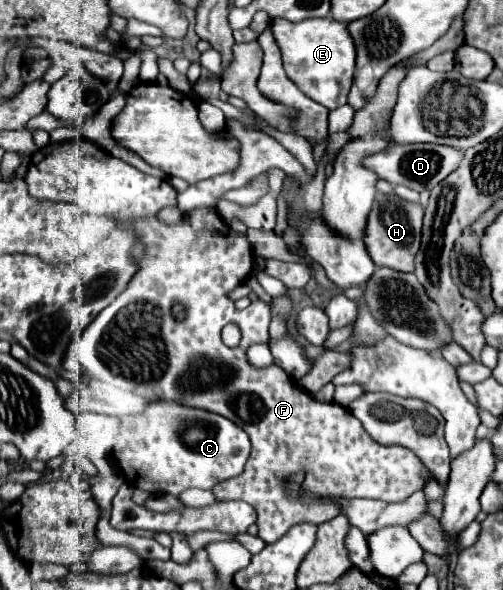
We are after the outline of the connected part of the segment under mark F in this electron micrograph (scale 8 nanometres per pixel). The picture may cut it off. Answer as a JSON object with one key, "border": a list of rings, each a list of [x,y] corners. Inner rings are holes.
{"border":[[[203,206],[203,208],[197,208],[197,210],[191,210],[191,212],[183,214],[183,218],[179,220],[179,224],[165,224],[165,222],[159,220],[159,216],[139,218],[137,222],[135,222],[135,220],[131,222],[129,230],[131,230],[131,232],[135,234],[135,238],[145,246],[143,256],[141,256],[139,262],[137,262],[137,272],[135,272],[135,276],[129,280],[127,288],[125,288],[107,308],[103,308],[103,310],[97,314],[97,318],[95,318],[81,334],[77,334],[77,336],[73,338],[73,342],[69,344],[69,350],[67,350],[67,356],[65,356],[65,362],[63,362],[63,364],[65,364],[65,366],[71,366],[73,362],[77,362],[79,368],[83,368],[83,370],[89,372],[93,378],[99,378],[99,380],[105,380],[105,370],[109,370],[111,376],[113,376],[115,386],[125,388],[125,390],[131,390],[131,392],[137,392],[137,394],[141,394],[141,396],[147,398],[147,400],[171,400],[171,402],[179,402],[181,406],[187,406],[187,408],[201,408],[201,410],[217,412],[217,414],[229,418],[231,422],[239,424],[239,426],[249,434],[249,438],[251,438],[251,456],[249,456],[249,460],[247,460],[247,464],[245,464],[243,474],[239,474],[239,476],[235,476],[235,478],[229,478],[229,480],[225,480],[225,482],[219,482],[219,484],[213,488],[213,494],[217,496],[217,500],[243,500],[243,502],[251,504],[251,506],[257,510],[259,538],[263,538],[265,542],[271,544],[271,542],[279,540],[279,538],[281,538],[291,526],[295,526],[295,524],[308,522],[319,525],[333,519],[340,514],[339,508],[331,502],[333,498],[375,498],[375,500],[385,500],[385,502],[401,502],[401,500],[409,498],[413,492],[417,492],[417,490],[423,488],[423,482],[425,482],[431,474],[429,474],[429,470],[425,470],[425,466],[421,464],[421,460],[419,460],[413,452],[409,452],[409,450],[403,448],[403,446],[385,446],[385,444],[375,442],[375,440],[367,434],[367,430],[361,426],[361,422],[357,422],[357,418],[353,418],[353,414],[349,412],[349,408],[343,408],[343,406],[339,406],[339,404],[335,404],[335,402],[319,402],[319,400],[315,400],[313,396],[309,396],[307,392],[303,392],[303,390],[297,386],[297,382],[293,382],[279,366],[273,364],[273,366],[267,366],[267,368],[255,368],[255,366],[249,364],[249,360],[247,360],[247,348],[249,348],[251,344],[269,340],[267,328],[269,328],[271,317],[270,309],[259,299],[252,302],[243,310],[235,310],[233,300],[227,296],[233,288],[237,288],[239,284],[243,284],[243,282],[251,276],[251,272],[253,272],[253,268],[255,268],[255,256],[253,256],[251,244],[249,244],[249,240],[247,240],[245,234],[239,234],[239,232],[235,232],[235,230],[229,230],[229,228],[223,224],[223,220],[219,218],[219,214],[217,214],[217,210],[215,210],[213,206]],[[229,322],[235,322],[235,324],[239,326],[242,334],[241,342],[239,342],[239,346],[235,346],[235,348],[225,346],[223,340],[221,340],[221,328],[223,328],[225,324],[229,324]],[[195,386],[205,388],[205,394],[195,394],[195,392],[193,392]],[[299,470],[305,472],[305,488],[307,488],[307,494],[309,494],[309,496],[321,496],[321,498],[325,498],[325,500],[305,504],[303,500],[297,500],[297,498],[291,498],[291,496],[283,494],[283,490],[281,490],[281,480],[283,480],[285,476],[289,476],[289,474],[297,474]]]}

